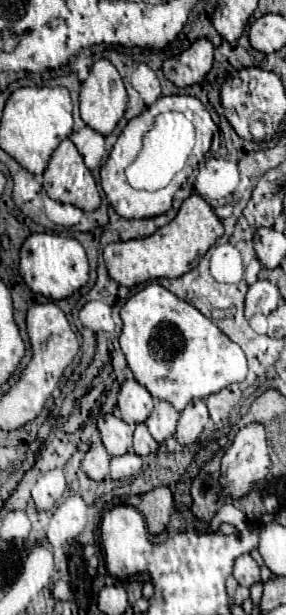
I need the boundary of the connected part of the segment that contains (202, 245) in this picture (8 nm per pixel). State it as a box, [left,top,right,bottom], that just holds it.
[104,194,224,288]

